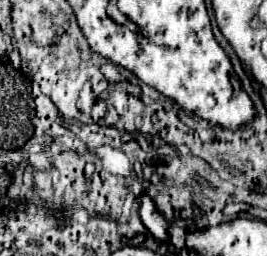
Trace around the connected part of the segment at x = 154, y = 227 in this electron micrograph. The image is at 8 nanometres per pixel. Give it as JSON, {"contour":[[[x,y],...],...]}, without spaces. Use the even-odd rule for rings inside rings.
{"contour":[[[142,196],[142,200],[140,200],[140,218],[142,218],[144,226],[152,232],[152,236],[156,240],[166,240],[166,236],[168,236],[168,232],[166,232],[166,220],[156,210],[154,202],[148,196]]]}

